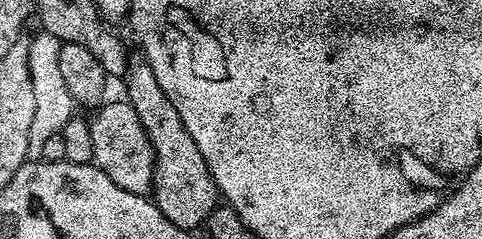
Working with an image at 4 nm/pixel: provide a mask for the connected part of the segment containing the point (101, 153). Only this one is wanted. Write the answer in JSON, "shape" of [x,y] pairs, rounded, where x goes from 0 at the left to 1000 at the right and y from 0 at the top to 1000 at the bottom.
{"shape":[[[249,414],[216,427],[193,477],[185,506],[195,649],[191,678],[245,787],[263,808],[307,820],[322,753],[322,644],[284,464],[263,418]]]}

